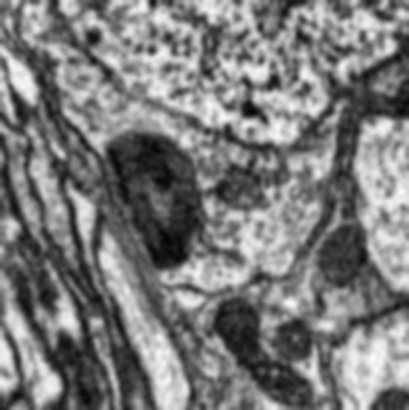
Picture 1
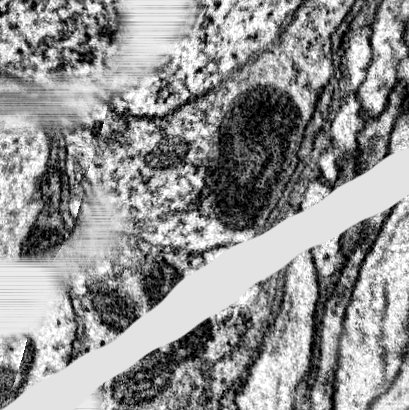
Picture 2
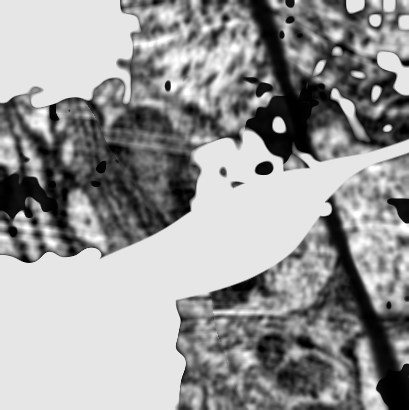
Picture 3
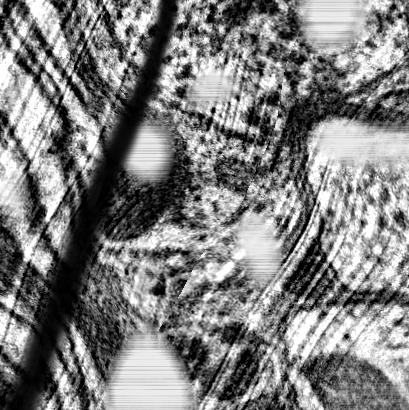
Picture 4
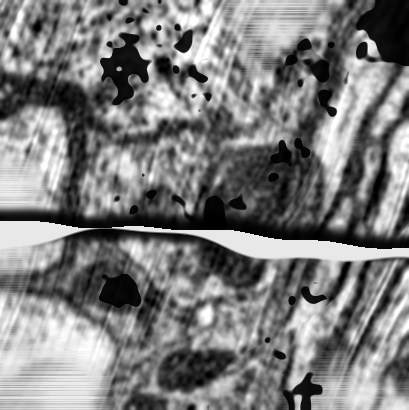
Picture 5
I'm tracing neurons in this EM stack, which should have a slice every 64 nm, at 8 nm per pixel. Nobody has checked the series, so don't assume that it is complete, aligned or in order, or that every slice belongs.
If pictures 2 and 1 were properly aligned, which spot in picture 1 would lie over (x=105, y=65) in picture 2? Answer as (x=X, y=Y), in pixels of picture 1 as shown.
(x=285, y=47)

